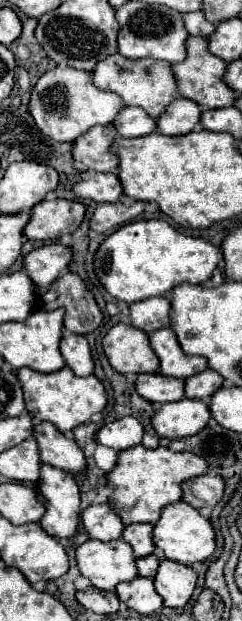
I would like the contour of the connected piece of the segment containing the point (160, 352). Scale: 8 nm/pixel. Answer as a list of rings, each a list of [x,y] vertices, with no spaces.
[[[159,329],[151,333],[151,347],[157,353],[161,365],[159,371],[169,377],[187,379],[199,371],[207,369],[207,359],[189,357],[179,347],[179,341],[171,329]]]

